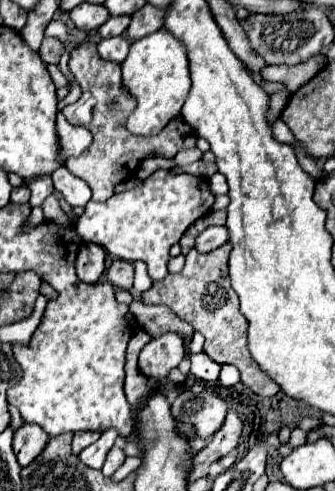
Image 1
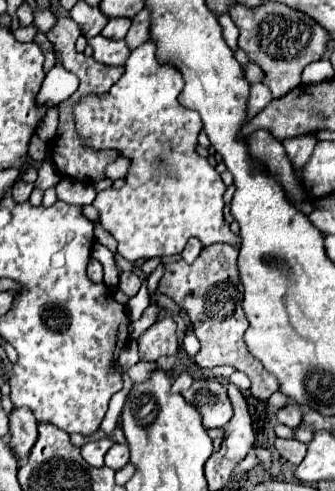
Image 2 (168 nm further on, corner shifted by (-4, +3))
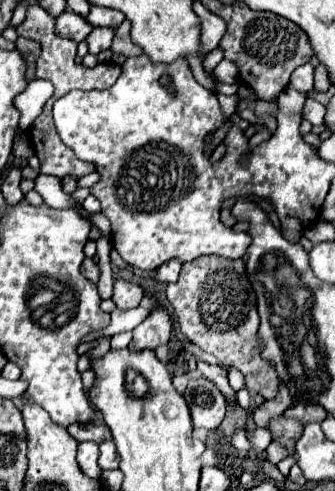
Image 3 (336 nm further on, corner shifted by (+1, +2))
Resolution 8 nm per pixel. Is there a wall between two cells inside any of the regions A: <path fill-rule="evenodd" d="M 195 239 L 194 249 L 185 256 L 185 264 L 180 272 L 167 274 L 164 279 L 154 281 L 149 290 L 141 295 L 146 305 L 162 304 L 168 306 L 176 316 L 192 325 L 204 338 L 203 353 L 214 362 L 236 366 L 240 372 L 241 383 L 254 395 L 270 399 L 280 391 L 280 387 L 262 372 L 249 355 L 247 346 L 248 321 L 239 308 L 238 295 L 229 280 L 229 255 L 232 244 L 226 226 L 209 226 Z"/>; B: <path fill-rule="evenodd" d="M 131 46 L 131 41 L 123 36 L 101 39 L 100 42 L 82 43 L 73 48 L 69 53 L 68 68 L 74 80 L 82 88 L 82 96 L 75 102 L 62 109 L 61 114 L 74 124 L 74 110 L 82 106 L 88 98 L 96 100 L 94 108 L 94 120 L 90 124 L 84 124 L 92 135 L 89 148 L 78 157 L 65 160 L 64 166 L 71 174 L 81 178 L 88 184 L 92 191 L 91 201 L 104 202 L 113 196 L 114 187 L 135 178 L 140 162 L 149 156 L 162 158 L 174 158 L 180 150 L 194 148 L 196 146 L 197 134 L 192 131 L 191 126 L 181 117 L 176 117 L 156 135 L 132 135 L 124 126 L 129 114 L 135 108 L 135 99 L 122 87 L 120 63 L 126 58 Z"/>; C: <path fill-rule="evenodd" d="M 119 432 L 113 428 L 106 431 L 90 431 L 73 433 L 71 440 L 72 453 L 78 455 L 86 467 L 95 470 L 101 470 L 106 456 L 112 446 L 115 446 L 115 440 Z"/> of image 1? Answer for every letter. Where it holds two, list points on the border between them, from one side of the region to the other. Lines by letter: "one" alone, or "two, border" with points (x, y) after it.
A: two, border (228, 241), (205, 253), (194, 250)
B: two, border (97, 44), (96, 51), (101, 57), (119, 64)
C: two, border (103, 431), (95, 441), (76, 454)

